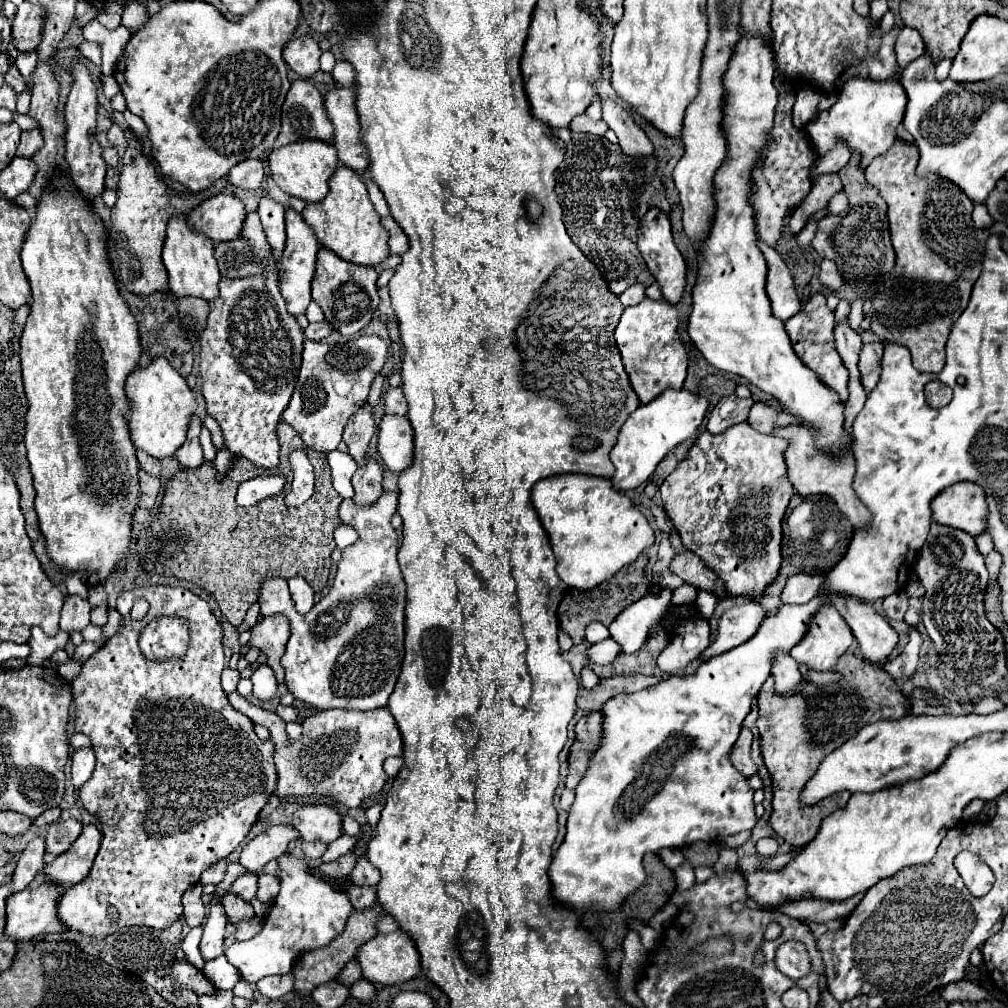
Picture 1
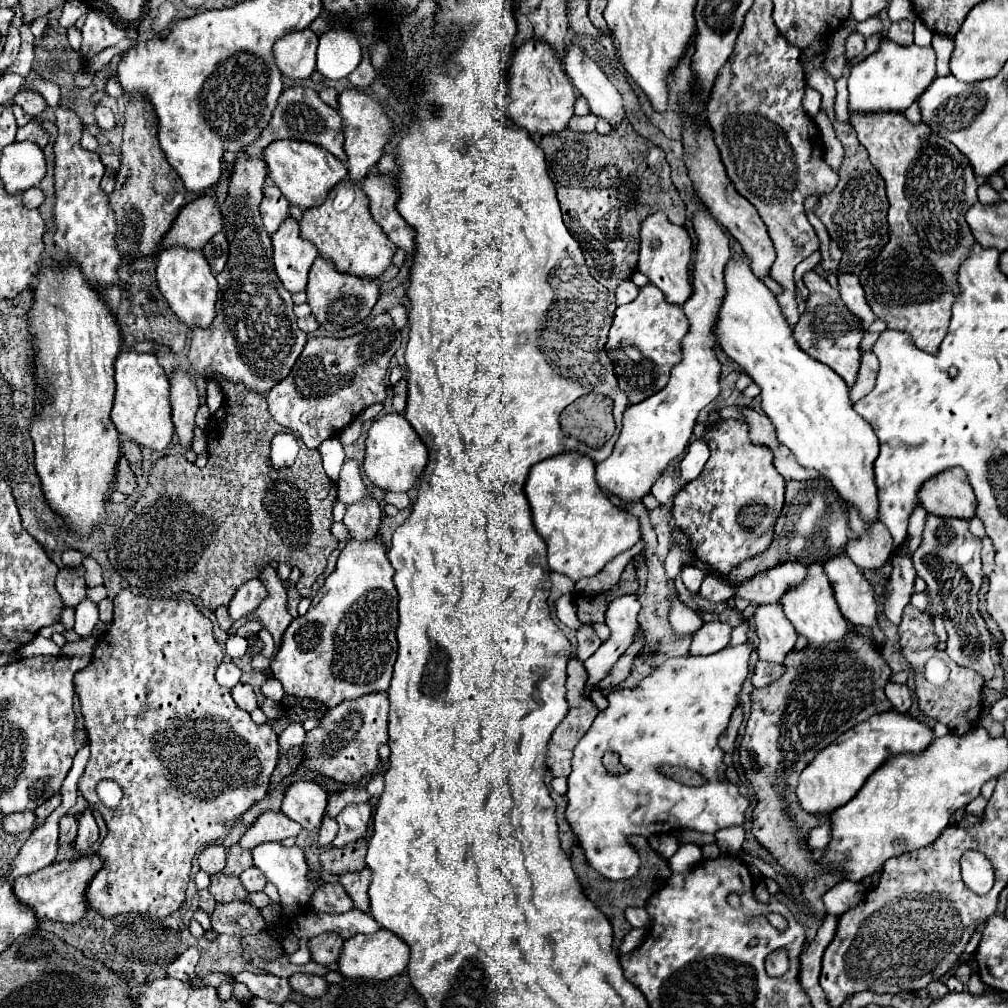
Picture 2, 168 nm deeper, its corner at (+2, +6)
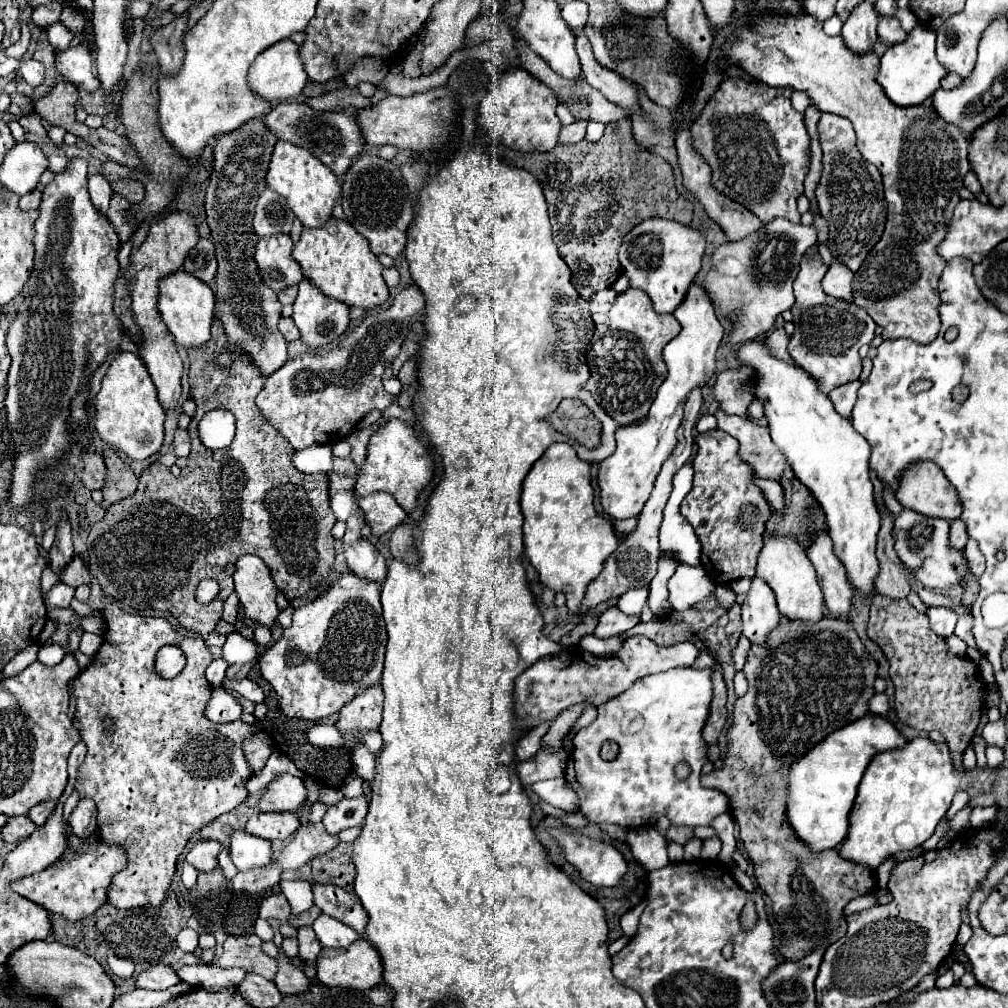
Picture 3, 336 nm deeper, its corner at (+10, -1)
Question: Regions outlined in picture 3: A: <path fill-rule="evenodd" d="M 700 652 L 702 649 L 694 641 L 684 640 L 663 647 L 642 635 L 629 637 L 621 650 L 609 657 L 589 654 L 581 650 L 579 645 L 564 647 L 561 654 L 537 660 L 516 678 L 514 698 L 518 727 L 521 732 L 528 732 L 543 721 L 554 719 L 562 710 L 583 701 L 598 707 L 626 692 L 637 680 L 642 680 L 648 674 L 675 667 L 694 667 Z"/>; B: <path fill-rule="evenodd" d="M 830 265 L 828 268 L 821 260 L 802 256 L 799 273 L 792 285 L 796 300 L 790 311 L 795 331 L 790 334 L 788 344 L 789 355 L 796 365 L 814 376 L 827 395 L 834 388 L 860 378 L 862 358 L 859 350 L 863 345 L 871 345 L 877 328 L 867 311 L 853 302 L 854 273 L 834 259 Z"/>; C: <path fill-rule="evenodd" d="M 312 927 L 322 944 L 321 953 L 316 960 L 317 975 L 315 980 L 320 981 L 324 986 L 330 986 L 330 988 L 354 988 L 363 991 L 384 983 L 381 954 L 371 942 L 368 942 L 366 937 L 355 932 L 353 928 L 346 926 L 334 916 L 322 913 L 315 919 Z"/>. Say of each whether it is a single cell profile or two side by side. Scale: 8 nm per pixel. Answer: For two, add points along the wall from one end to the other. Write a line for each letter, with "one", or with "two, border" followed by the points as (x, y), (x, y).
A: one
B: two, border (828, 268), (823, 273), (820, 282), (822, 289), (832, 297), (852, 301)
C: two, border (362, 937), (345, 947), (322, 947)

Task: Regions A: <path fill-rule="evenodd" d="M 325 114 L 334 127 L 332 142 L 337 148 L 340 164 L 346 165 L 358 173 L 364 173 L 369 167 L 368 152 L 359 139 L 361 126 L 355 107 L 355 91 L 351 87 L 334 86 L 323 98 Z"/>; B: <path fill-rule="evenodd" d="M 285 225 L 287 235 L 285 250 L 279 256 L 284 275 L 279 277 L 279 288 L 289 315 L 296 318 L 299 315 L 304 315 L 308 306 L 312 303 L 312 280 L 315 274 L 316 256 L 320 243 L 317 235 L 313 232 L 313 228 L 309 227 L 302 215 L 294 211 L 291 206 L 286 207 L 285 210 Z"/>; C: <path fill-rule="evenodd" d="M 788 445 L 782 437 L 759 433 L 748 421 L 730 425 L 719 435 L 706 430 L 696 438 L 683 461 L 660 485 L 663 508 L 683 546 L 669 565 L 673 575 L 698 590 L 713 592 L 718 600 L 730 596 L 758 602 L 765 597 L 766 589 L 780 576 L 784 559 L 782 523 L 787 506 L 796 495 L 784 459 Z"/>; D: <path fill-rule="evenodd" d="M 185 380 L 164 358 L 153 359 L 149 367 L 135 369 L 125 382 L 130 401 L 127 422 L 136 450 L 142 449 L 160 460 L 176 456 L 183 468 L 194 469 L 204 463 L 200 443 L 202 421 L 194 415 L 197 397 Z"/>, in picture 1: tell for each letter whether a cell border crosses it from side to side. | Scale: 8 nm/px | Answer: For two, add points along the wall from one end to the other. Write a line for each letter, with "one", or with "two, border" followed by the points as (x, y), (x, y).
A: one
B: one
C: two, border (683, 549), (692, 550), (701, 559), (723, 582), (727, 595)
D: two, border (194, 415), (189, 420), (185, 440), (176, 450), (175, 455)

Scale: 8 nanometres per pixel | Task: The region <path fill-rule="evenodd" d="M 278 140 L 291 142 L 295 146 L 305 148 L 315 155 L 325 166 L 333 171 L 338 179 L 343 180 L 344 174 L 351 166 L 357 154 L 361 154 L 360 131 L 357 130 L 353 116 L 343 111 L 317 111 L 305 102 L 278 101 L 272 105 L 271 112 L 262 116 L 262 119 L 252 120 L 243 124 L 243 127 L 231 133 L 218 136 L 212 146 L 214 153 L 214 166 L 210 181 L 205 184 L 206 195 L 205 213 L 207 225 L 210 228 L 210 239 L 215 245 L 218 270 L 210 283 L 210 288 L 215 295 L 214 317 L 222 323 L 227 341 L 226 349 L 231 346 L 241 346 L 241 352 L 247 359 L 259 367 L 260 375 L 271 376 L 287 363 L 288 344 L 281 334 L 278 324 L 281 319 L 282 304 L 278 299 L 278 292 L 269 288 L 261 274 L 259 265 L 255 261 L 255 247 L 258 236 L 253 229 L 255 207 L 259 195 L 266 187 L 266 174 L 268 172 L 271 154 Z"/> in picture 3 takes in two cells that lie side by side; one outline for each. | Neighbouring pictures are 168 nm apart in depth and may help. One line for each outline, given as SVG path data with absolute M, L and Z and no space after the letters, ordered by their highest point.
M278 101L272 105L271 112L262 116L262 121L264 127L278 140L305 148L328 166L340 180L343 180L357 154L361 154L360 131L357 130L353 116L343 111L317 111L306 101Z
M262 119L252 120L243 124L243 127L231 133L218 136L216 143L212 146L214 153L214 166L210 175L210 181L205 184L206 195L205 213L207 225L210 228L210 239L215 245L218 270L210 283L210 288L215 295L214 317L222 323L227 341L226 349L231 346L241 346L241 352L247 359L259 367L260 375L271 376L278 372L279 368L287 363L288 344L281 334L278 324L281 319L282 304L278 299L278 292L269 288L261 274L259 265L255 261L255 247L258 236L253 229L255 207L259 201L259 195L266 187L266 174L268 172L271 154L278 139L264 127Z

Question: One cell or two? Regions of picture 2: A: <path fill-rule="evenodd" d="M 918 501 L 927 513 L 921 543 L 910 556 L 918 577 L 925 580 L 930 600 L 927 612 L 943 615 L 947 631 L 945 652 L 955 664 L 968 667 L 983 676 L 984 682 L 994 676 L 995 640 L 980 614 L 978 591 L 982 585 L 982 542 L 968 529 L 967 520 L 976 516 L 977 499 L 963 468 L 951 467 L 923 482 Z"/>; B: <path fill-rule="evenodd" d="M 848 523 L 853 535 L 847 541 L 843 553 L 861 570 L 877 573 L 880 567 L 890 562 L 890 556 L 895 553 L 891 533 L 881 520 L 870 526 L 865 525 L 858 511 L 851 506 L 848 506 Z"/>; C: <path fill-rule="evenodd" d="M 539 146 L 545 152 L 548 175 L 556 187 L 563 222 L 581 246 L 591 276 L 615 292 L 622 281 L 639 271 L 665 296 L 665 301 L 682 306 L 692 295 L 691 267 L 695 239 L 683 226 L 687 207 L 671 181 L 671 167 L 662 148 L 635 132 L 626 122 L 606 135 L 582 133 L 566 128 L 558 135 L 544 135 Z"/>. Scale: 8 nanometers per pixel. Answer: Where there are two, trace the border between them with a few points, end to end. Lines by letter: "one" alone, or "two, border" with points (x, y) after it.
A: two, border (929, 515), (955, 516), (966, 520)
B: one
C: two, border (682, 226), (673, 222), (660, 211), (652, 212), (640, 224), (638, 231), (637, 270)

